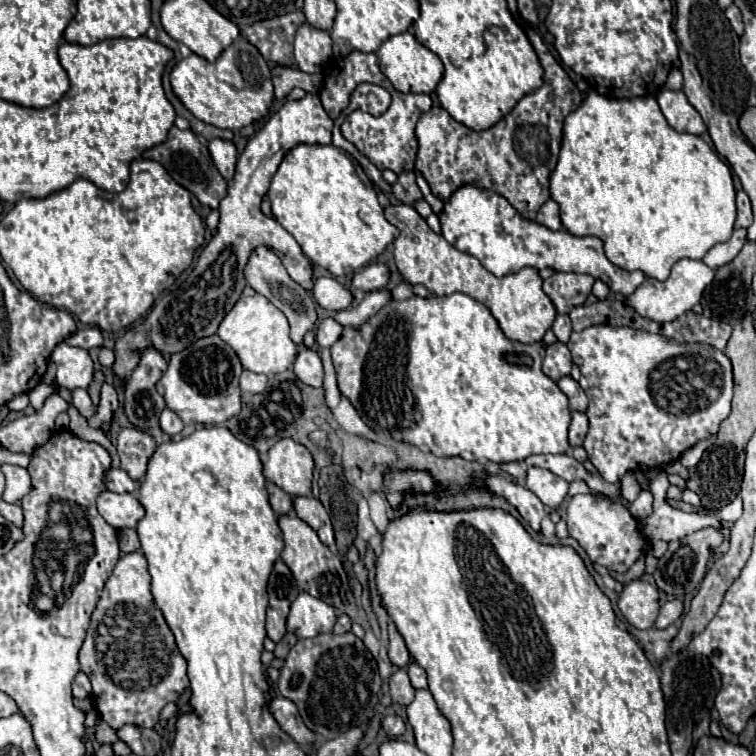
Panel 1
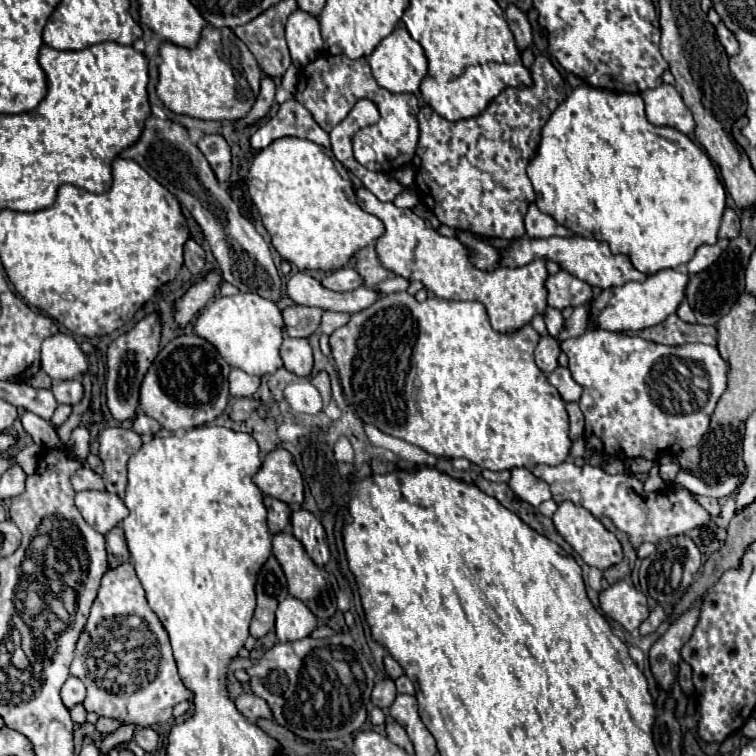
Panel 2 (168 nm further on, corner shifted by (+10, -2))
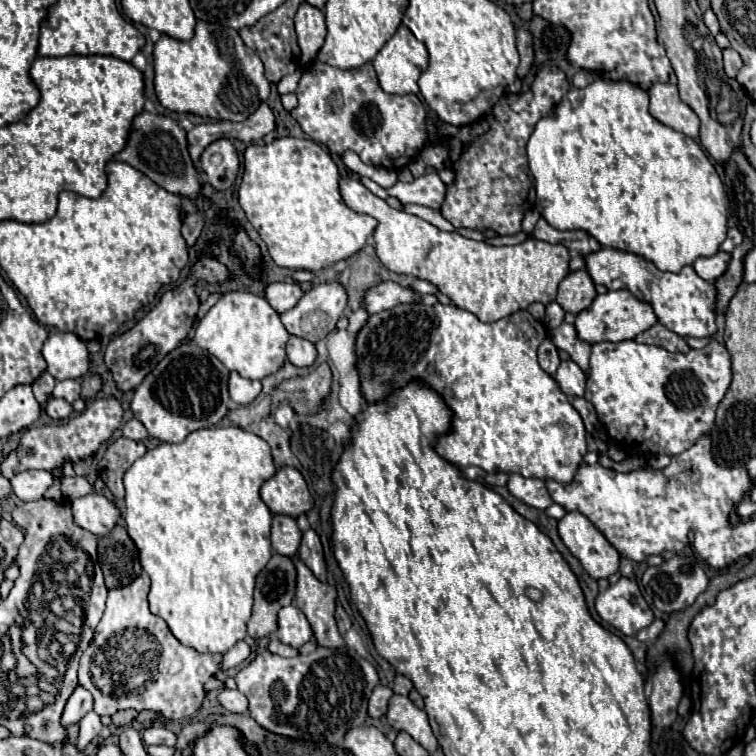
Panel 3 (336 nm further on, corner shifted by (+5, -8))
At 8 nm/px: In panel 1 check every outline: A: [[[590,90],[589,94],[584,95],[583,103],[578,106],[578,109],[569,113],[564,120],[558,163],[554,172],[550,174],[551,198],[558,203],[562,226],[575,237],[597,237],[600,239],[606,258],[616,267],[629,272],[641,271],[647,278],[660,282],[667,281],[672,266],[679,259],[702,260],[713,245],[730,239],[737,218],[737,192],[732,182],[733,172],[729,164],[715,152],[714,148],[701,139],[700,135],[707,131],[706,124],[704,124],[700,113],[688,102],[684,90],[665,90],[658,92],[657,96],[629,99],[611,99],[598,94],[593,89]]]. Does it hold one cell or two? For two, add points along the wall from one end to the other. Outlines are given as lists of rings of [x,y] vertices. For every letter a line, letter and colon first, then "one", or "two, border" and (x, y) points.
A: two, border (657, 96), (657, 105), (661, 113), (675, 130), (699, 136)

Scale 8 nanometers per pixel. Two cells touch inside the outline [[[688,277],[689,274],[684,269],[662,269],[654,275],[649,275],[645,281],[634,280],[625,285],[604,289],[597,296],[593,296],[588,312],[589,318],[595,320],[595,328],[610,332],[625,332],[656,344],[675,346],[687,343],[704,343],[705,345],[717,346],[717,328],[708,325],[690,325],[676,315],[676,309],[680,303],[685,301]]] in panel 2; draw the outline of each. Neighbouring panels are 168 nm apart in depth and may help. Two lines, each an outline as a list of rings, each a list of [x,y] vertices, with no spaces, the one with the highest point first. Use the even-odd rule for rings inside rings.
[[[662,269],[649,275],[645,281],[629,281],[625,285],[610,287],[593,296],[589,318],[595,320],[595,328],[610,332],[641,331],[655,327],[666,320],[668,315],[676,313],[680,303],[685,301],[688,277],[684,269]]]
[[[676,313],[668,315],[665,321],[641,329],[641,331],[630,331],[631,336],[653,341],[656,344],[675,346],[687,343],[704,343],[705,345],[717,346],[717,328],[708,325],[685,323]]]

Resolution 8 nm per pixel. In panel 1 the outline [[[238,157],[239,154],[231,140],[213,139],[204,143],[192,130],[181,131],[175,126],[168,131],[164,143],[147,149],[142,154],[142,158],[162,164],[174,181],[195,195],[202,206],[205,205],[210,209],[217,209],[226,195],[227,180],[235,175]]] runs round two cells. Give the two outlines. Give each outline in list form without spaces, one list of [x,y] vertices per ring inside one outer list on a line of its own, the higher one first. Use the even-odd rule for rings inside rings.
[[[172,127],[167,133],[166,141],[152,147],[152,149],[147,149],[142,154],[142,158],[152,159],[162,164],[174,181],[195,195],[202,206],[217,209],[227,193],[227,180],[216,169],[206,143],[192,130],[181,131],[178,127]]]
[[[213,139],[210,142],[206,142],[206,145],[220,175],[225,180],[232,179],[235,175],[237,159],[239,157],[235,145],[233,145],[231,140],[226,141],[223,139]]]

